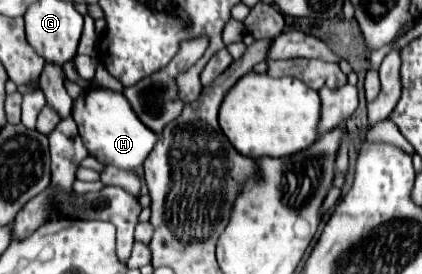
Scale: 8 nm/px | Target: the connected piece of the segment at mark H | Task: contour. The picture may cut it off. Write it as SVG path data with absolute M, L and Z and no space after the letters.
M91 88L87 96L77 98L73 104L73 118L77 122L85 148L89 150L89 154L93 148L93 154L105 166L139 170L159 140L155 132L151 132L143 122L137 120L125 96L109 88Z

